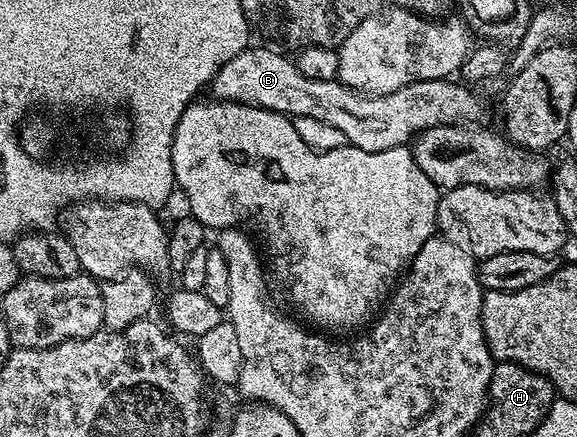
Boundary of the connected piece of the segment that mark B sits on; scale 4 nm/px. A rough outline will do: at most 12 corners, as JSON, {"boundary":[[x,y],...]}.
{"boundary":[[241,48],[213,98],[322,119],[362,151],[476,123],[464,83],[362,93],[306,79],[291,56]]}

